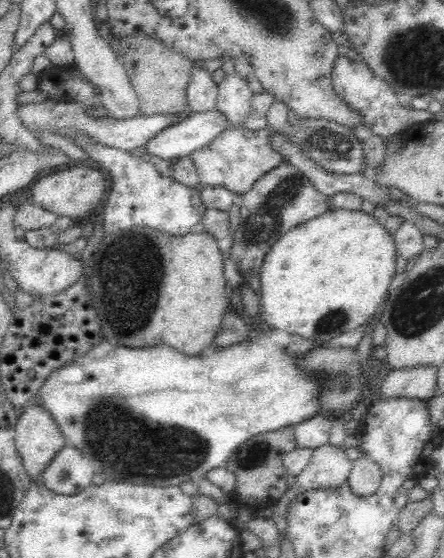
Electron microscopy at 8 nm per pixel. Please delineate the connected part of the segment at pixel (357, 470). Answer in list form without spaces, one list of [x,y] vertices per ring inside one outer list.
[[[358,456],[353,461],[347,485],[355,496],[363,498],[374,493],[380,485],[382,472],[368,456]]]

